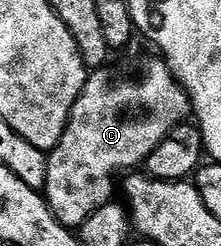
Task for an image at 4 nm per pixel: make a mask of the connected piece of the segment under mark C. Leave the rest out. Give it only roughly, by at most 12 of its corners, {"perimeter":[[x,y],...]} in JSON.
{"perimeter":[[165,59],[87,75],[44,199],[80,229],[191,119]]}

